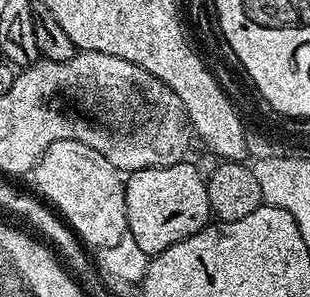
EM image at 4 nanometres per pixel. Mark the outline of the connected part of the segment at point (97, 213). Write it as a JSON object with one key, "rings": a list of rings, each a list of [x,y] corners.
{"rings":[[[58,141],[47,148],[45,155],[41,155],[33,170],[34,177],[38,196],[70,225],[84,246],[95,251],[117,247],[117,243],[128,236],[125,211],[127,183],[121,170],[113,167],[101,151],[83,141]]]}

